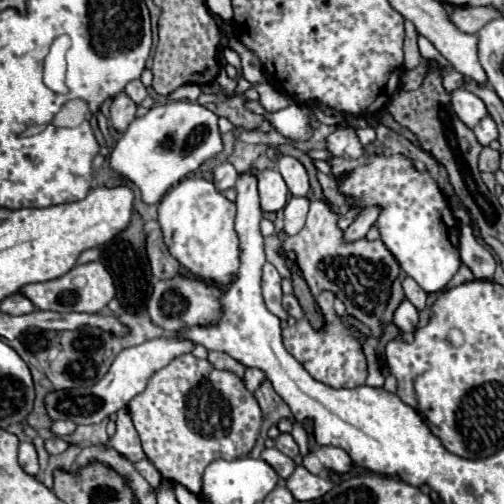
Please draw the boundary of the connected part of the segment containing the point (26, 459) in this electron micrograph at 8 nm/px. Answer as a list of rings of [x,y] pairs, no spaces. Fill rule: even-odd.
[[[22,442],[20,444],[20,466],[32,476],[38,474],[38,470],[40,470],[38,454],[36,454],[36,446],[32,442]]]

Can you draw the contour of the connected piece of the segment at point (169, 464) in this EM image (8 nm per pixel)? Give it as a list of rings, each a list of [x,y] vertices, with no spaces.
[[[192,354],[178,356],[172,364],[154,372],[146,390],[128,408],[146,458],[158,468],[162,478],[182,484],[196,496],[200,496],[204,468],[212,460],[236,460],[248,454],[254,448],[262,422],[256,398],[236,374],[220,372],[208,360],[198,360]]]

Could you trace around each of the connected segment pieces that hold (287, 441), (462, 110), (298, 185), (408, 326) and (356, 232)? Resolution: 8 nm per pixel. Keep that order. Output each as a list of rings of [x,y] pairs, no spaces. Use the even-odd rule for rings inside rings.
[[[280,432],[280,436],[276,438],[276,450],[284,452],[286,456],[292,456],[292,458],[296,458],[296,456],[300,454],[296,440],[294,440],[292,434],[288,434],[288,432]]]
[[[458,88],[458,90],[450,92],[450,100],[452,100],[452,108],[454,108],[456,116],[468,128],[474,128],[488,114],[484,102],[478,96],[474,96],[472,92],[464,90],[464,88]]]
[[[280,156],[278,170],[280,170],[288,190],[292,192],[292,196],[306,196],[308,194],[308,190],[310,190],[308,172],[300,160],[296,160],[294,156]]]
[[[404,300],[394,312],[394,324],[406,334],[414,334],[418,326],[418,310],[408,300]]]
[[[372,206],[372,208],[364,208],[362,214],[346,228],[346,240],[358,240],[362,236],[366,236],[366,232],[370,230],[370,226],[374,226],[376,216],[380,216],[380,208]]]

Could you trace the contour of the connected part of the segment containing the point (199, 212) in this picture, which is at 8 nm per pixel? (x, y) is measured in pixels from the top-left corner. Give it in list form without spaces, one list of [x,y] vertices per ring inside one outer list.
[[[184,178],[172,186],[158,204],[158,222],[164,234],[164,244],[182,268],[192,276],[228,286],[240,270],[240,238],[234,228],[236,204],[230,202],[212,182],[204,178]]]

